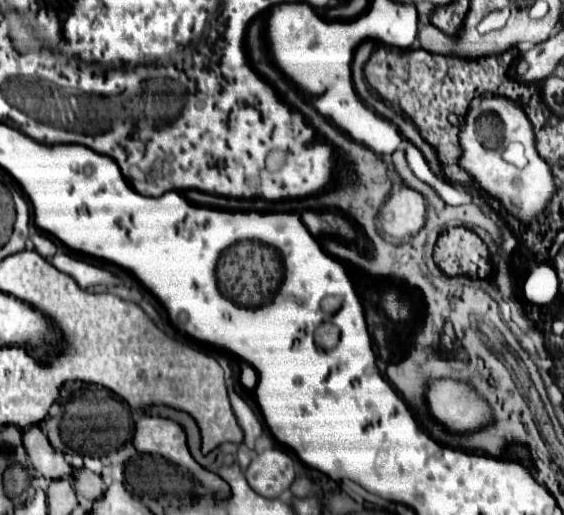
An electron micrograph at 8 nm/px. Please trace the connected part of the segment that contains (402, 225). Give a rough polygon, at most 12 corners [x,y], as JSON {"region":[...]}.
{"region":[[401,187],[381,211],[387,235],[415,235],[427,219],[417,189]]}

